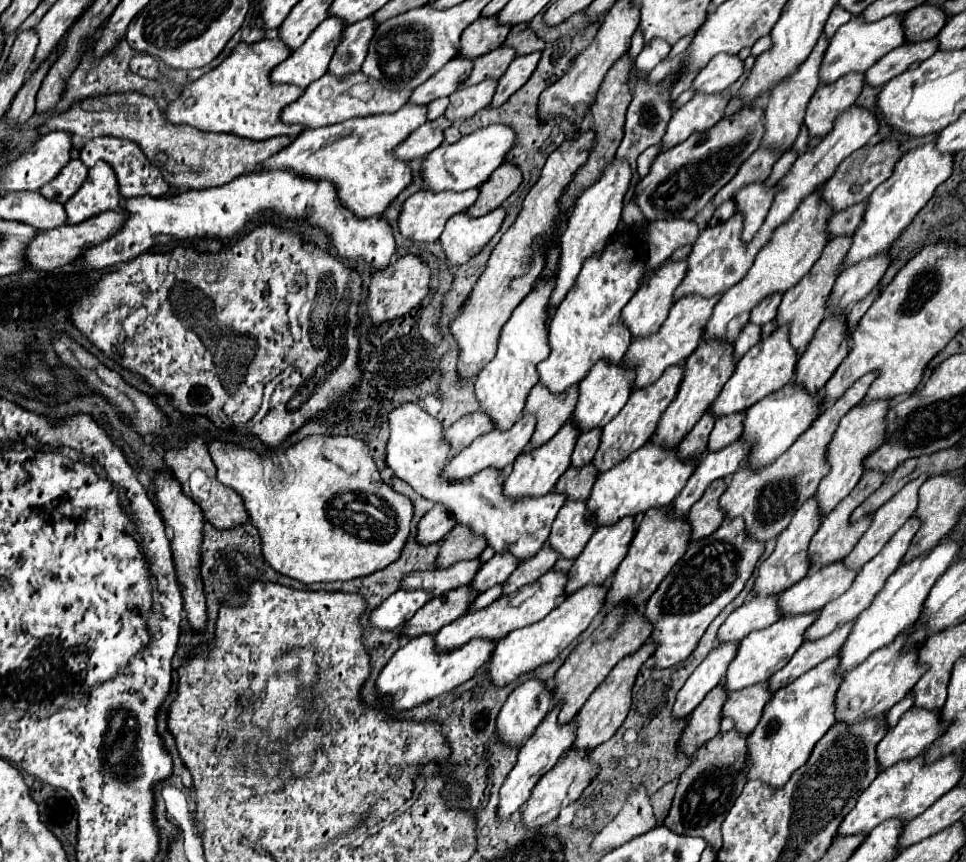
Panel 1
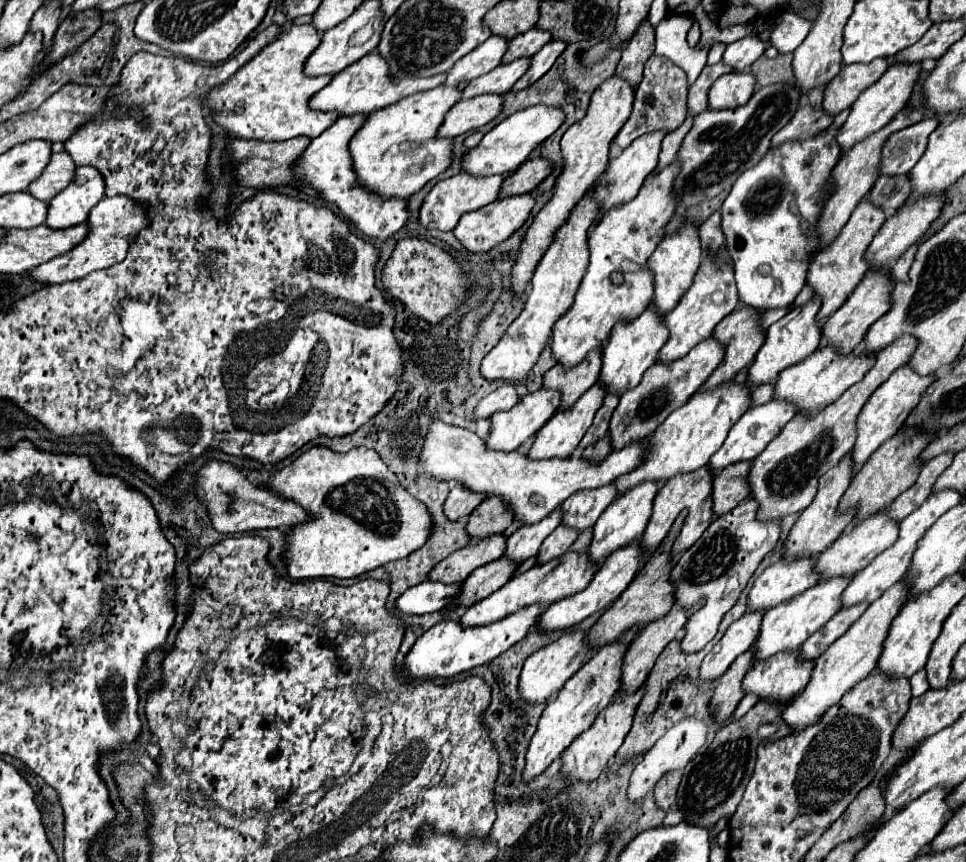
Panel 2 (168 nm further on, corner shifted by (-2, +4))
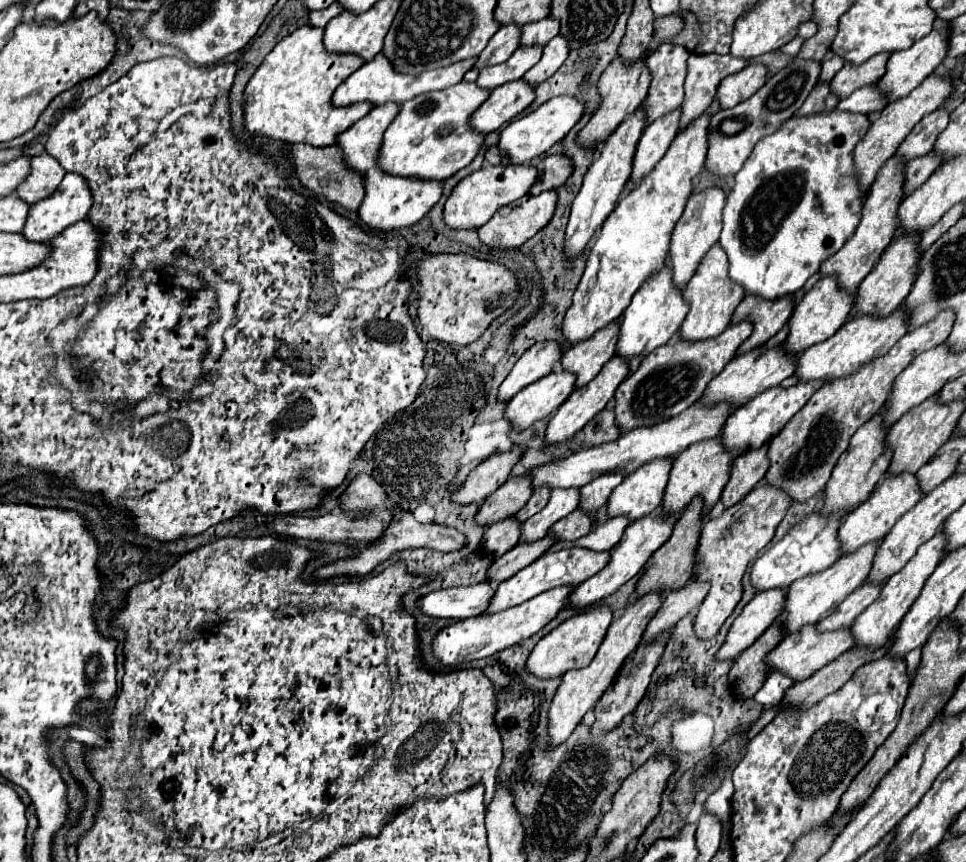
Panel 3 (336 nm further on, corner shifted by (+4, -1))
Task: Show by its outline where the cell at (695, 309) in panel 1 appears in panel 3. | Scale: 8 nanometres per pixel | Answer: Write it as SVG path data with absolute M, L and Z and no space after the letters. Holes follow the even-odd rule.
M714 244L708 250L708 254L702 258L694 278L686 284L682 296L690 306L686 320L682 322L682 326L678 330L678 338L682 342L698 342L698 340L704 340L704 338L714 338L728 328L736 306L744 298L744 290L742 290L742 286L734 286L734 282L730 282L730 278L728 278L728 258L726 258L726 252L722 250L722 246Z

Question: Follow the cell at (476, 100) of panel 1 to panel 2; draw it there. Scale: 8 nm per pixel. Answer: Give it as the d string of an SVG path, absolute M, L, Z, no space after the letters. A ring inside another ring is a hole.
M522 57L512 63L498 65L496 69L492 69L492 73L486 73L470 81L468 87L462 91L462 95L464 99L470 99L476 95L486 95L486 93L508 93L512 85L526 73L528 65L530 65L530 57Z

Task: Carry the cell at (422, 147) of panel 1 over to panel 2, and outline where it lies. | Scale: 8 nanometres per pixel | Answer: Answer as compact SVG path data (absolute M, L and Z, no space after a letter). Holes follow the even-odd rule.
M478 95L456 103L440 127L440 137L458 137L494 121L504 109L504 95Z

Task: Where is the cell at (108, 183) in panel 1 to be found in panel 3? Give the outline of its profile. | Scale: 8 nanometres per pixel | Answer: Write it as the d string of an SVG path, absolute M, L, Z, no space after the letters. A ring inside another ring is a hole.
M66 174L62 184L58 186L58 190L50 198L44 198L42 202L36 202L30 208L28 222L26 222L22 234L32 242L48 242L54 236L58 236L64 228L68 228L72 222L84 220L92 208L92 202L94 202L92 192L90 192L90 186L86 184L86 180L78 174Z

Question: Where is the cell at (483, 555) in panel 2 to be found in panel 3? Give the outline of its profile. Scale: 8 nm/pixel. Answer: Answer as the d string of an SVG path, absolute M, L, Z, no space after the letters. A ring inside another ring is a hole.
M514 518L488 526L484 532L484 538L482 538L484 552L498 558L498 556L506 554L508 550L512 550L520 540L518 528L520 528L520 522L516 522Z

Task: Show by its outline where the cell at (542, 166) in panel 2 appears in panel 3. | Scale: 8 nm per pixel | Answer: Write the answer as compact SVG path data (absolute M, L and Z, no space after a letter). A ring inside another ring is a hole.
M546 156L538 164L538 180L532 184L530 194L540 194L544 190L554 190L566 182L572 172L572 162L566 156Z

